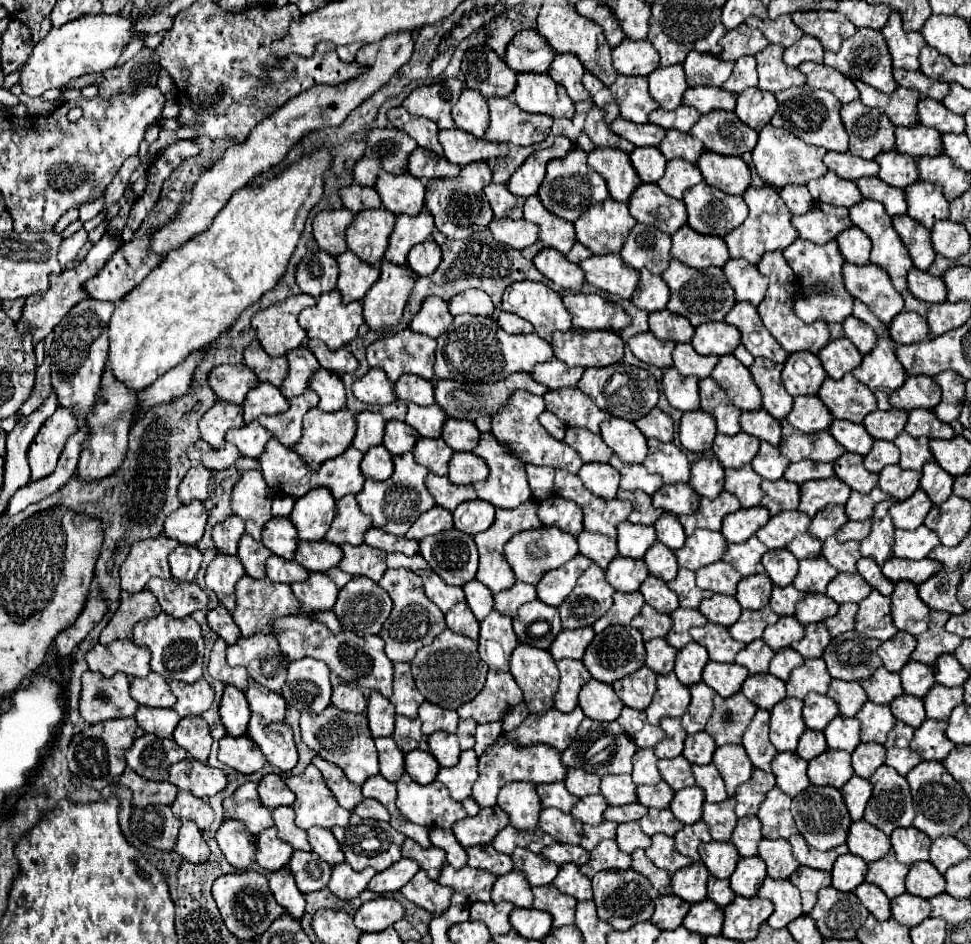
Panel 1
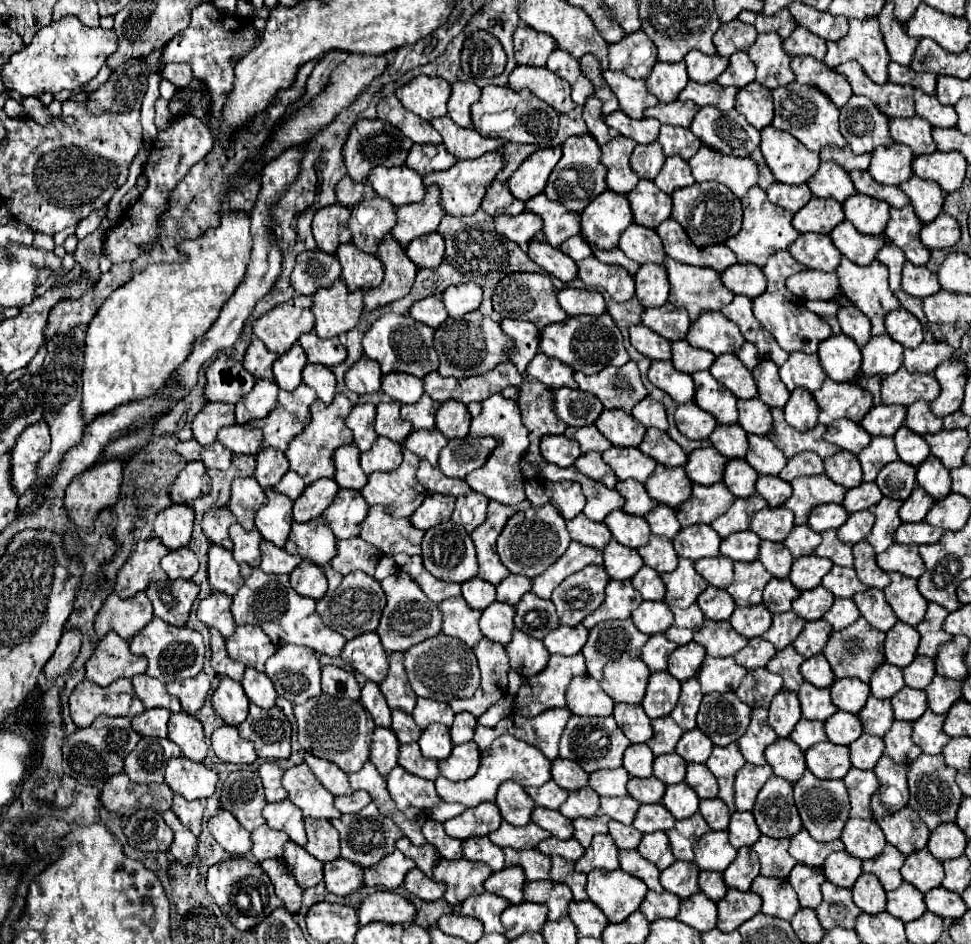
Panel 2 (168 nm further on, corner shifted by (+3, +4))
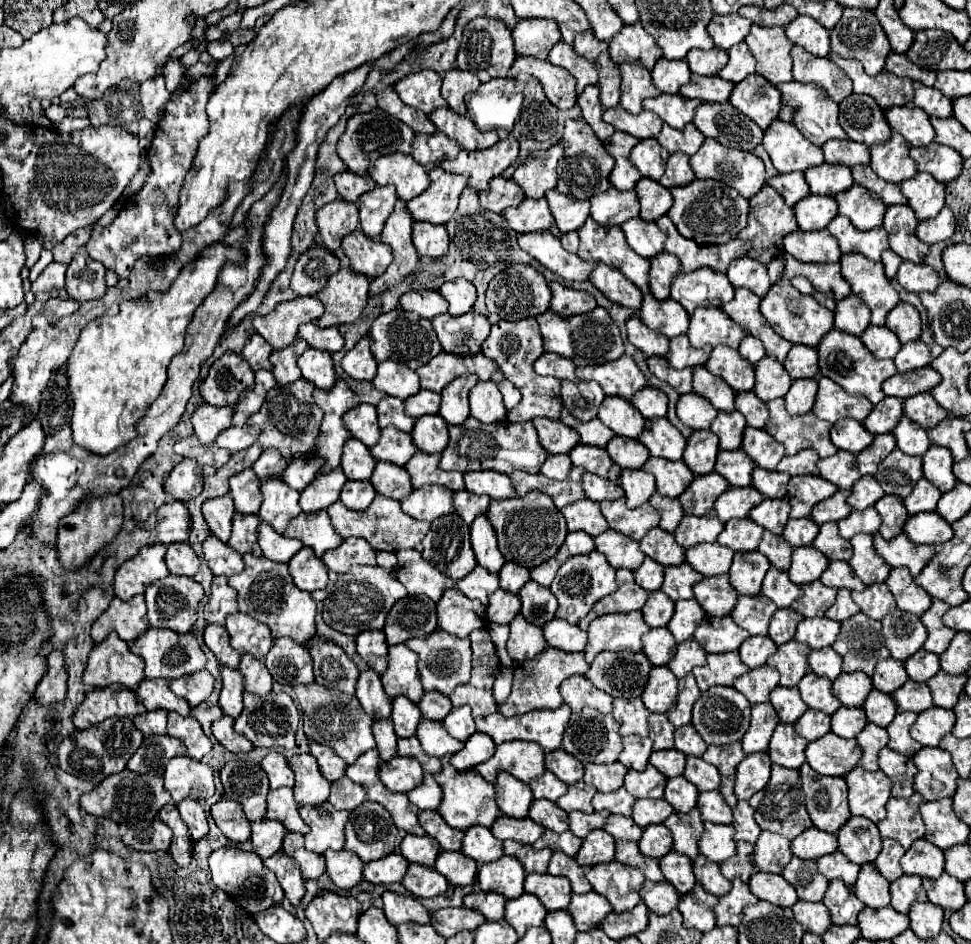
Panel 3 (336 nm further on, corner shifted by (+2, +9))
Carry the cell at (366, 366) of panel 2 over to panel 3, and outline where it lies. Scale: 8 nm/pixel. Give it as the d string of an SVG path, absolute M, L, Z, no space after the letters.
M364 336L342 360L342 368L344 372L354 378L354 380L374 380L376 376L376 358L370 352L370 338Z

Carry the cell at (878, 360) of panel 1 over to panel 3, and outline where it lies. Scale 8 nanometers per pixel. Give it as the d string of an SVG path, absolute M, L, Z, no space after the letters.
M868 326L866 332L862 334L862 342L870 350L870 354L878 360L894 358L898 354L898 350L902 348L898 336L894 336L894 332L890 332L886 326L882 326L882 328Z

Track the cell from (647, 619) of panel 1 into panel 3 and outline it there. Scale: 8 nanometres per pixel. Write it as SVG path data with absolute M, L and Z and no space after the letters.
M652 592L642 608L642 614L644 614L644 622L650 626L650 628L660 628L660 626L666 626L674 614L674 602L662 592Z

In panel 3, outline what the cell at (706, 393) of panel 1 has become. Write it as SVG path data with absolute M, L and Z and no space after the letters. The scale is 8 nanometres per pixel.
M704 366L694 368L694 392L698 396L704 396L710 400L710 404L716 410L722 412L734 412L734 390L724 384L724 380L718 380L714 374L710 374Z

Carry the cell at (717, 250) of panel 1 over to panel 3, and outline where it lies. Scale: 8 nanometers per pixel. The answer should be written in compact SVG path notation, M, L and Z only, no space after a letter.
M662 216L656 220L656 224L660 226L662 232L666 232L666 244L664 250L668 250L670 254L678 256L682 270L684 272L692 272L700 266L710 266L714 272L726 272L728 264L734 258L742 258L746 256L750 244L742 242L742 240L734 240L730 244L722 244L722 246L698 246L692 240L686 240L672 224L672 220L668 216Z

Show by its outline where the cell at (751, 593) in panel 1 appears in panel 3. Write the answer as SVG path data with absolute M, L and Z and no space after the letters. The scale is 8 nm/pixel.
M758 550L754 552L738 552L734 554L734 562L730 566L730 584L738 594L760 594L762 580L770 568L766 556Z

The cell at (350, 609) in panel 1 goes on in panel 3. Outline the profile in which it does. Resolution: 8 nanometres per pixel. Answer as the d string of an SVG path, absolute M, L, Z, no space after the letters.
M354 566L336 580L334 592L324 600L322 618L330 628L348 636L358 636L364 630L382 630L388 610L406 594L406 588L400 584L398 576L394 576L394 570L380 566Z

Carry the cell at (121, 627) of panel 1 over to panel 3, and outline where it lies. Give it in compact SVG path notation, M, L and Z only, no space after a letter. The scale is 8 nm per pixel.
M138 594L128 602L114 596L110 608L92 624L92 640L98 644L110 632L116 632L122 640L130 644L146 630L148 630L148 618L146 618L144 594Z

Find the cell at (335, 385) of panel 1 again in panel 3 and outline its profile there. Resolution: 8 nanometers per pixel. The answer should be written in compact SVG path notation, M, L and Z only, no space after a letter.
M308 348L298 358L298 366L302 370L302 376L320 390L330 390L334 386L334 382L336 382L332 356L328 352L324 352L324 350Z

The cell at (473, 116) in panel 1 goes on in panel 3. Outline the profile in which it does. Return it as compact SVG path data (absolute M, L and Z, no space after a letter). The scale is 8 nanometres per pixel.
M454 68L448 70L442 82L442 98L448 102L448 108L458 112L460 116L466 116L466 104L464 104L464 96L478 90L480 80L478 76L474 76L472 72Z

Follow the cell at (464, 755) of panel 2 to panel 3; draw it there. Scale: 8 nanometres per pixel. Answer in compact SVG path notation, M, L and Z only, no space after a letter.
M472 734L466 742L464 742L464 748L460 752L456 752L452 758L450 758L450 764L456 768L456 770L468 770L468 768L474 768L478 764L482 764L484 760L488 760L492 754L494 754L494 742L490 736L486 734Z

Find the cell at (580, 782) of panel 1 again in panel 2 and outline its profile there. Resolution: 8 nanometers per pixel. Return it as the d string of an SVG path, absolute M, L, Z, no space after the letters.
M557 757L551 763L551 777L559 787L563 787L567 791L577 791L577 789L585 787L589 781L589 775L577 763L573 763L569 759L561 759L561 757Z

